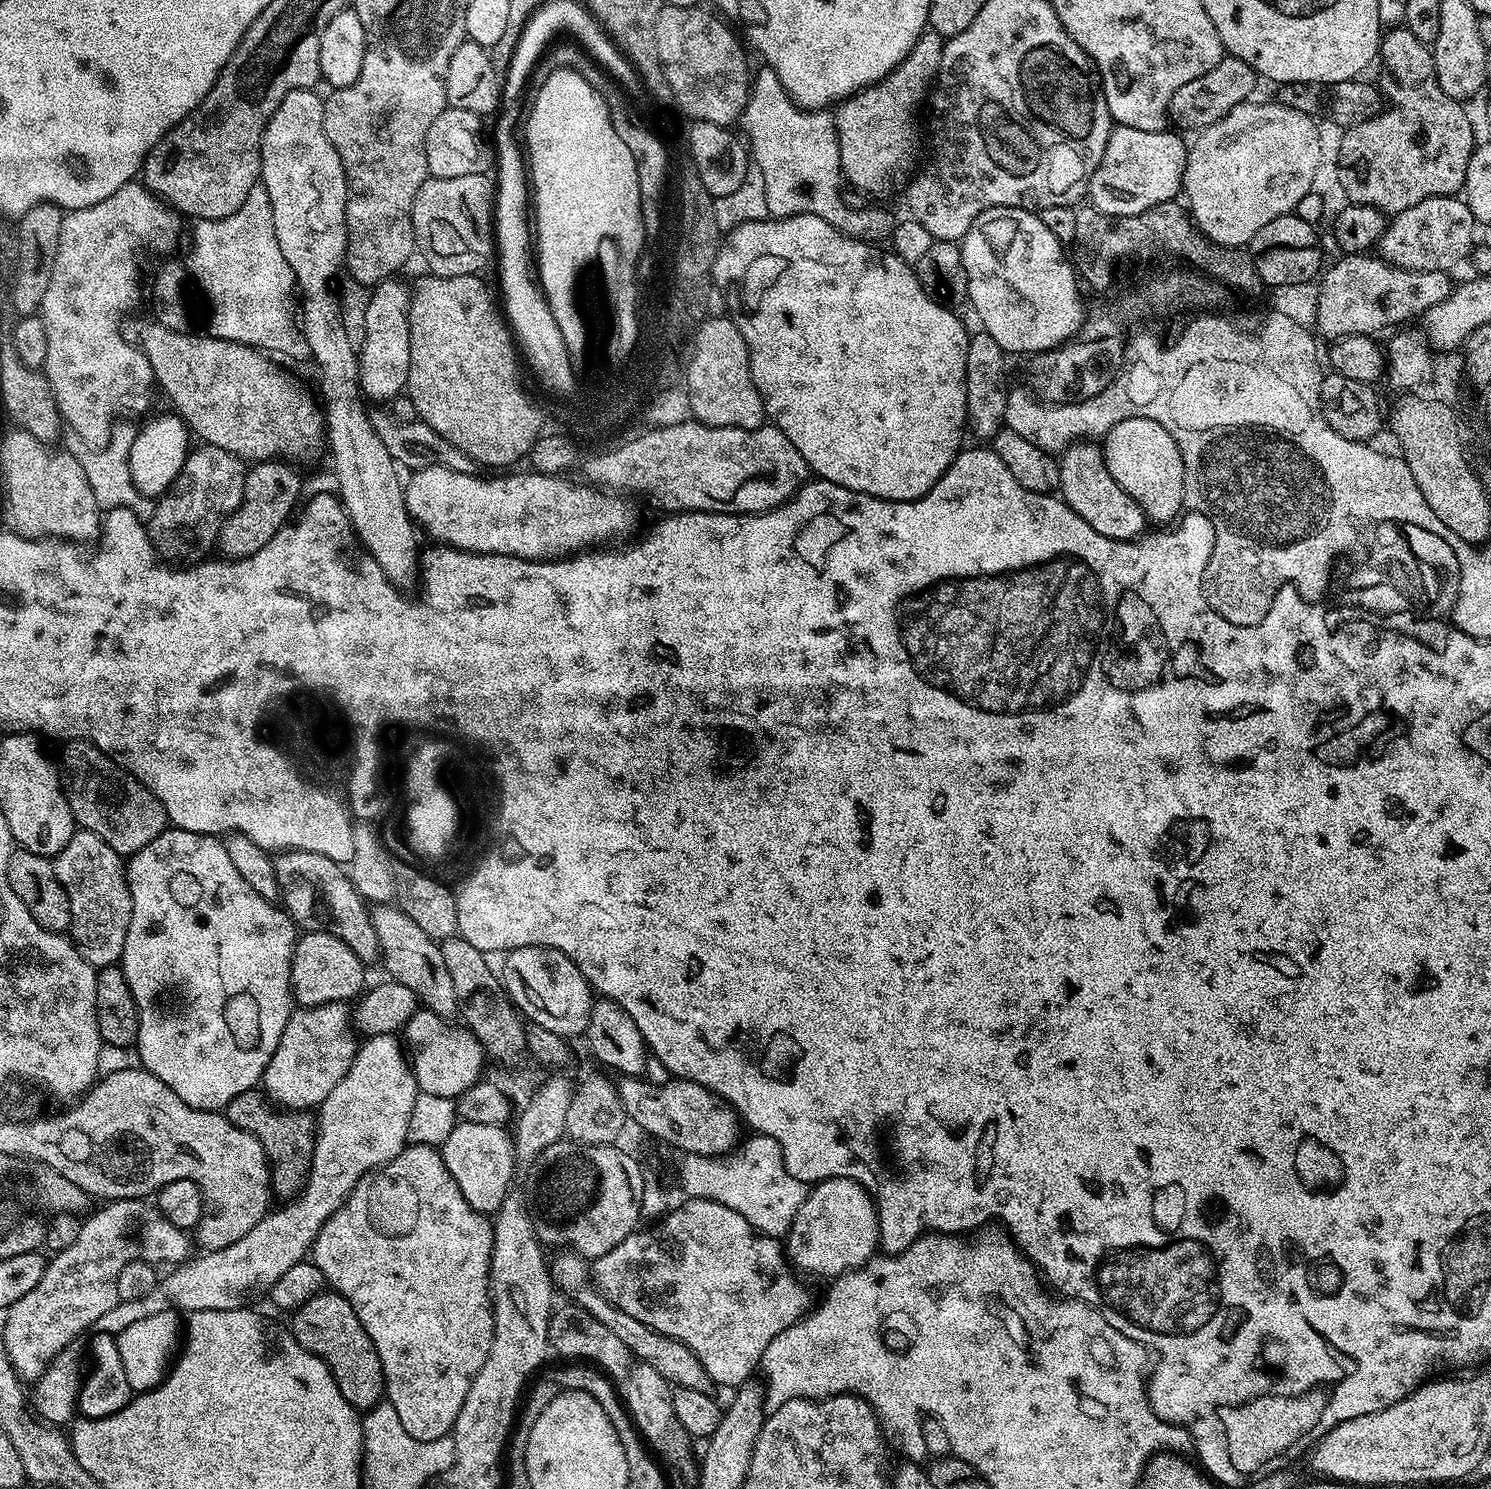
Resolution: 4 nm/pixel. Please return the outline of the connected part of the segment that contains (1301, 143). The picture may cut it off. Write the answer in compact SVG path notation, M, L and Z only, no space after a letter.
M1245 102L1234 106L1234 110L1230 110L1230 114L1226 114L1218 122L1214 122L1210 127L1203 129L1197 135L1200 137L1194 142L1191 141L1188 149L1186 170L1184 171L1182 196L1186 201L1186 207L1192 217L1193 224L1196 225L1207 240L1227 248L1244 248L1251 245L1254 234L1258 234L1258 230L1262 230L1262 226L1266 226L1266 222L1274 222L1274 218L1282 218L1295 213L1302 196L1313 191L1315 184L1312 183L1315 182L1316 175L1320 172L1320 132L1316 129L1317 121L1313 117L1306 115L1302 110L1294 110L1290 106L1279 102L1273 102L1273 104L1252 103Z

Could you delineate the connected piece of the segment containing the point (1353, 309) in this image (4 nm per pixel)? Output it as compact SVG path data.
M1344 254L1339 258L1332 269L1329 267L1323 273L1320 293L1316 296L1315 331L1328 342L1341 340L1343 336L1375 337L1376 332L1391 324L1407 325L1404 324L1407 320L1421 317L1430 306L1438 306L1454 287L1453 277L1447 272L1395 268L1374 254Z

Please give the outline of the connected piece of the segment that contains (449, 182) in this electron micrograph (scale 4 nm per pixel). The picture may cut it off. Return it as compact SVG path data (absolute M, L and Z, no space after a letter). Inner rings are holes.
M485 173L478 174L462 174L462 178L438 178L437 176L429 176L427 180L422 182L422 186L418 186L418 194L414 198L414 206L412 207L412 229L414 230L414 238L416 239L416 252L418 256L428 263L427 271L434 276L475 276L483 273L483 268L487 266L488 259L494 256L494 184Z

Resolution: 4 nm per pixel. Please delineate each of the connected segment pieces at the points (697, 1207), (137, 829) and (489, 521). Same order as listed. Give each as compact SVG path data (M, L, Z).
M688 1198L685 1201L681 1208L673 1207L657 1223L661 1223L657 1228L652 1228L649 1232L643 1232L643 1230L631 1232L626 1239L618 1242L618 1246L614 1246L614 1250L610 1250L598 1257L597 1260L591 1261L592 1283L611 1304L618 1306L618 1310L630 1314L630 1318L638 1318L638 1322L650 1326L655 1332L661 1332L664 1336L672 1336L675 1340L681 1340L696 1355L698 1362L702 1362L702 1366L708 1377L711 1378L713 1385L725 1384L728 1390L732 1390L745 1383L751 1377L748 1375L752 1371L757 1371L760 1368L760 1359L766 1346L770 1346L770 1342L774 1342L774 1338L782 1330L786 1330L791 1324L806 1315L810 1308L808 1292L792 1277L794 1272L782 1251L781 1241L775 1236L766 1236L763 1232L757 1232L745 1213L739 1212L731 1203L719 1204L719 1199L716 1198Z
M69 740L63 748L62 768L66 773L66 791L70 810L72 817L83 831L98 834L98 838L102 838L102 842L106 842L110 850L114 850L121 858L127 858L142 850L142 846L154 842L154 838L158 838L158 834L162 834L165 828L169 827L170 821L162 802L158 802L156 795L147 786L139 784L107 752L94 747L87 740Z
M432 464L429 468L413 471L409 480L407 477L403 485L404 505L408 515L436 539L437 545L456 548L460 552L474 552L478 556L517 556L523 560L567 558L581 550L608 546L611 540L633 535L636 512L628 505L631 503L627 499L586 487L583 483L571 484L563 475L546 476L535 470L527 471L518 476L502 474L496 480L483 481L477 475Z

